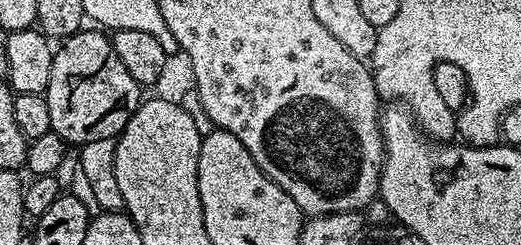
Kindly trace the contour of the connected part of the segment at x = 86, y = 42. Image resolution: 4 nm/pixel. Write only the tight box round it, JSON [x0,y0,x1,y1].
[44,28,144,148]

